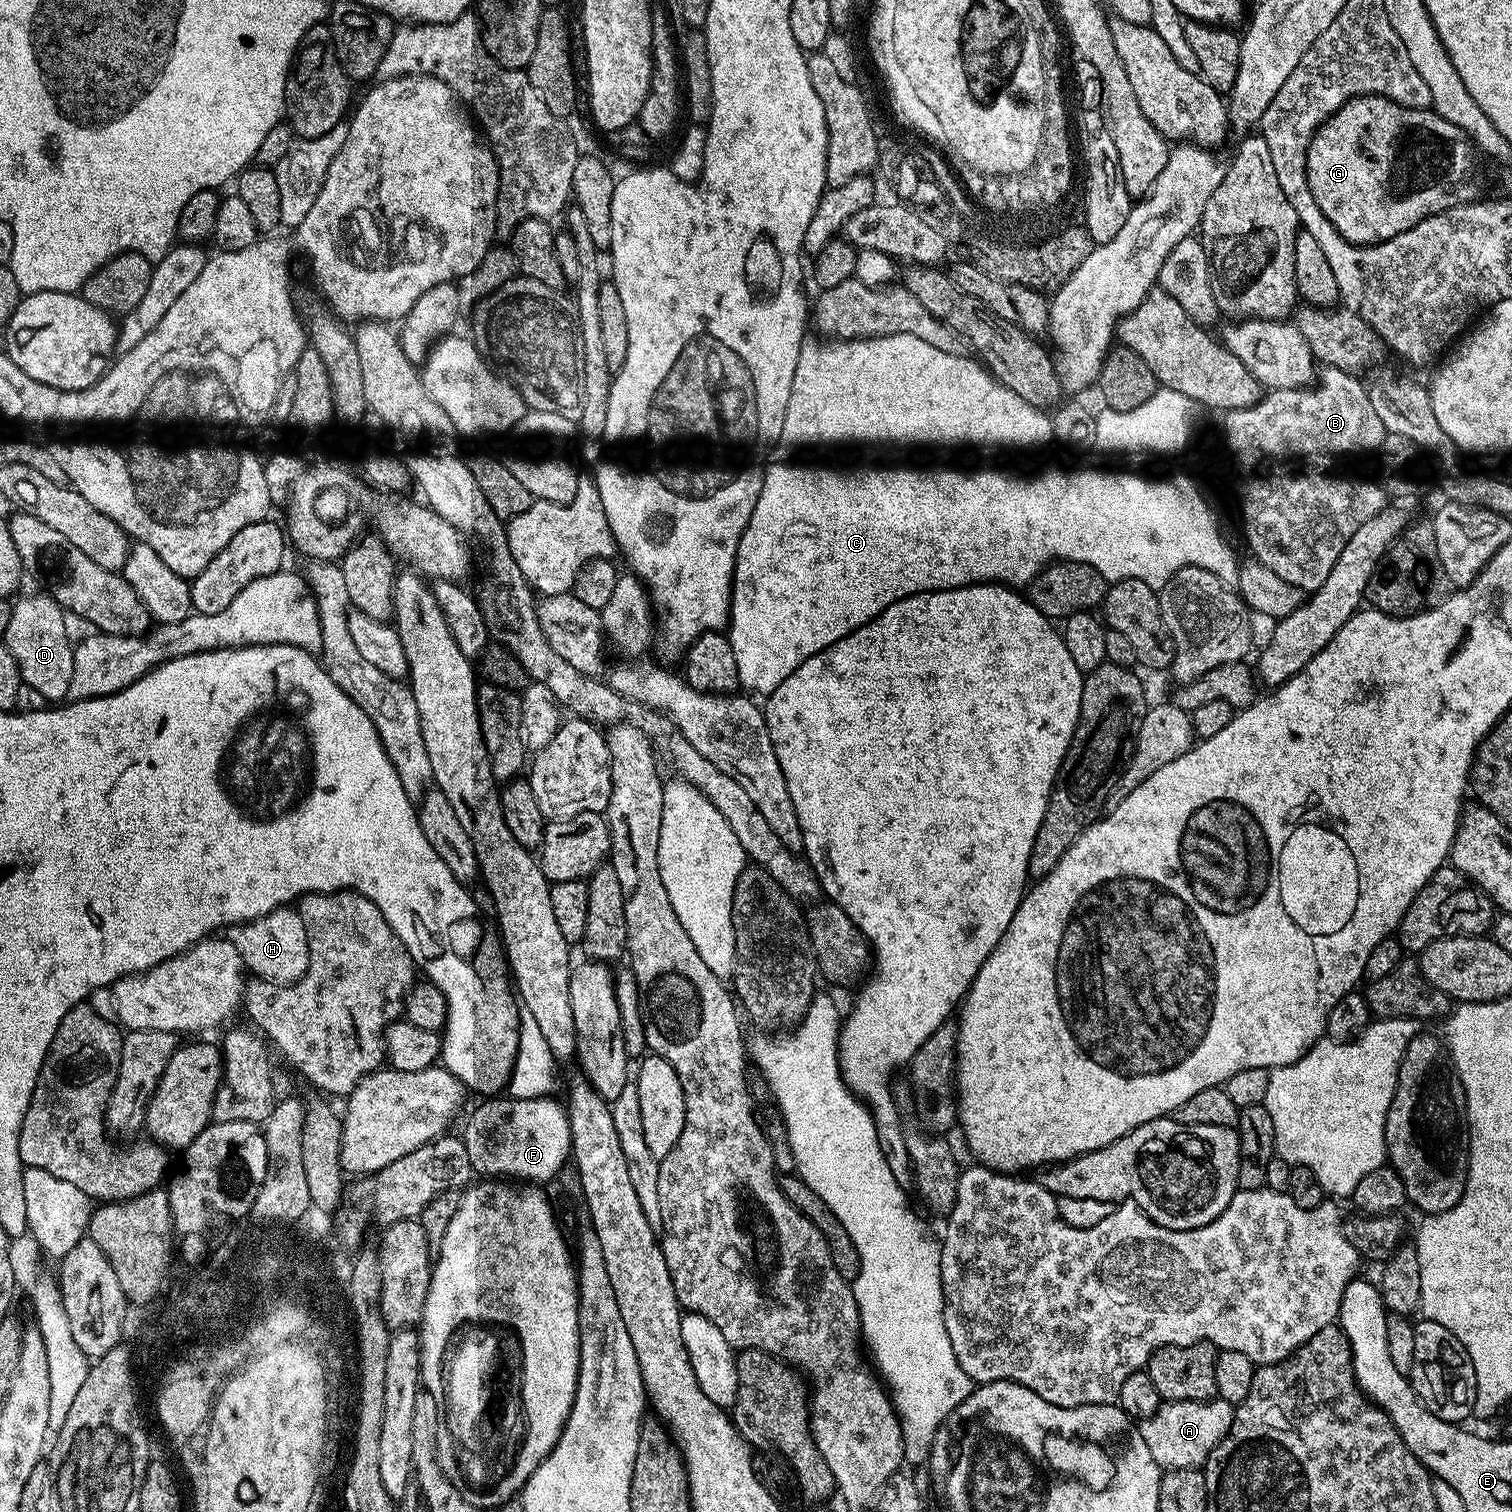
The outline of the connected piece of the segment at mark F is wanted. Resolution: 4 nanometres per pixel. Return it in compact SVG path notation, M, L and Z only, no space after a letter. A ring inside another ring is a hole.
M496 1096L480 1102L480 1106L466 1122L462 1139L470 1157L473 1171L486 1178L520 1178L532 1184L543 1184L561 1173L560 1168L571 1155L572 1135L570 1134L567 1109L547 1096L534 1099L515 1099Z

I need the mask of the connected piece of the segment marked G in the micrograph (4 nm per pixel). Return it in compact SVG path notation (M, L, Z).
M1356 96L1353 100L1345 102L1317 130L1308 147L1306 158L1310 192L1314 194L1314 202L1318 202L1318 210L1322 210L1326 218L1330 218L1334 230L1338 230L1342 238L1346 238L1352 244L1379 244L1410 230L1425 216L1433 215L1434 210L1441 207L1441 194L1437 191L1421 192L1420 196L1411 196L1407 200L1389 199L1383 192L1388 178L1388 168L1392 163L1392 143L1395 143L1396 133L1403 125L1418 122L1431 124L1433 120L1431 111L1404 108L1401 104L1386 99L1385 96Z

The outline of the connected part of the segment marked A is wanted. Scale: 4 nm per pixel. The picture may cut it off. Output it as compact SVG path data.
M1177 1398L1161 1403L1153 1416L1141 1419L1138 1427L1142 1434L1142 1442L1150 1450L1150 1458L1161 1470L1169 1468L1200 1468L1208 1455L1226 1438L1232 1425L1234 1406L1219 1398L1206 1400L1186 1400Z

